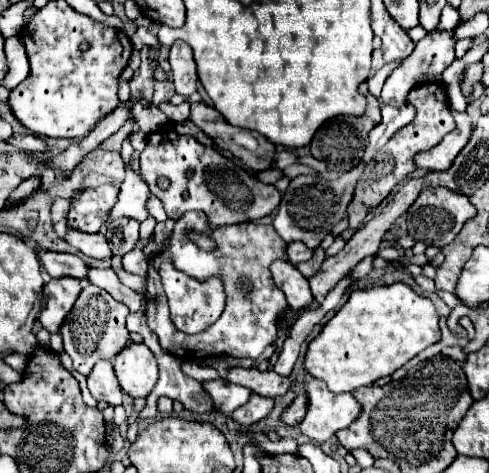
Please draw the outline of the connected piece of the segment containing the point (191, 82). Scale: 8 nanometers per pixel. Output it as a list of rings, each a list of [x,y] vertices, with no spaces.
[[[175,41],[169,51],[169,63],[173,67],[175,91],[187,99],[191,93],[197,91],[197,81],[199,81],[191,47],[183,41]]]

